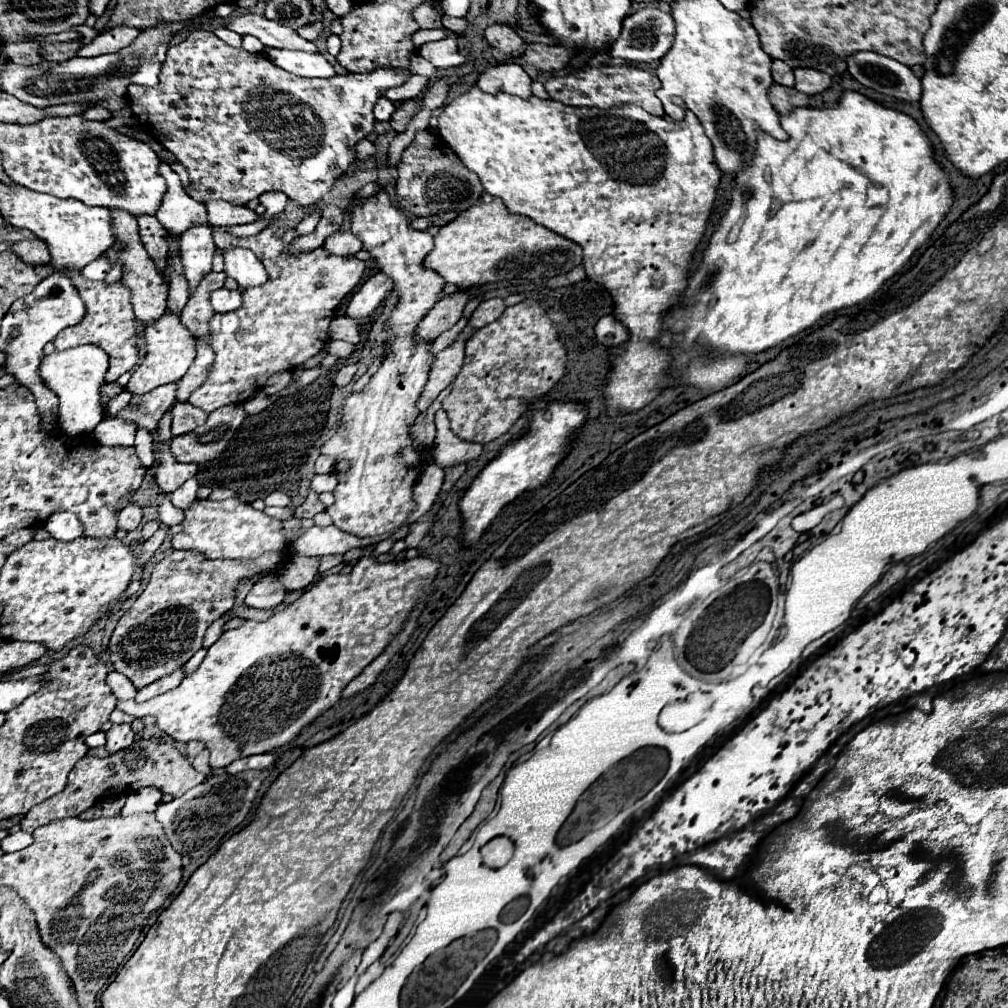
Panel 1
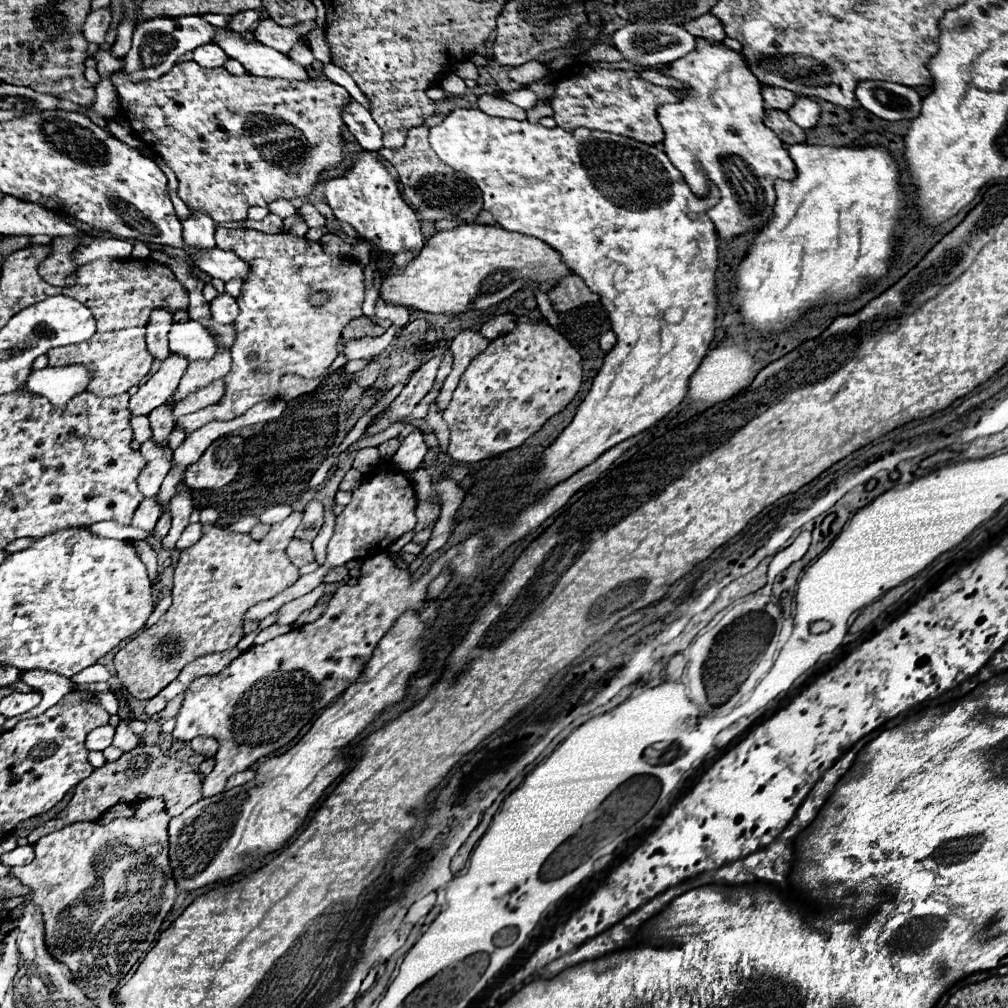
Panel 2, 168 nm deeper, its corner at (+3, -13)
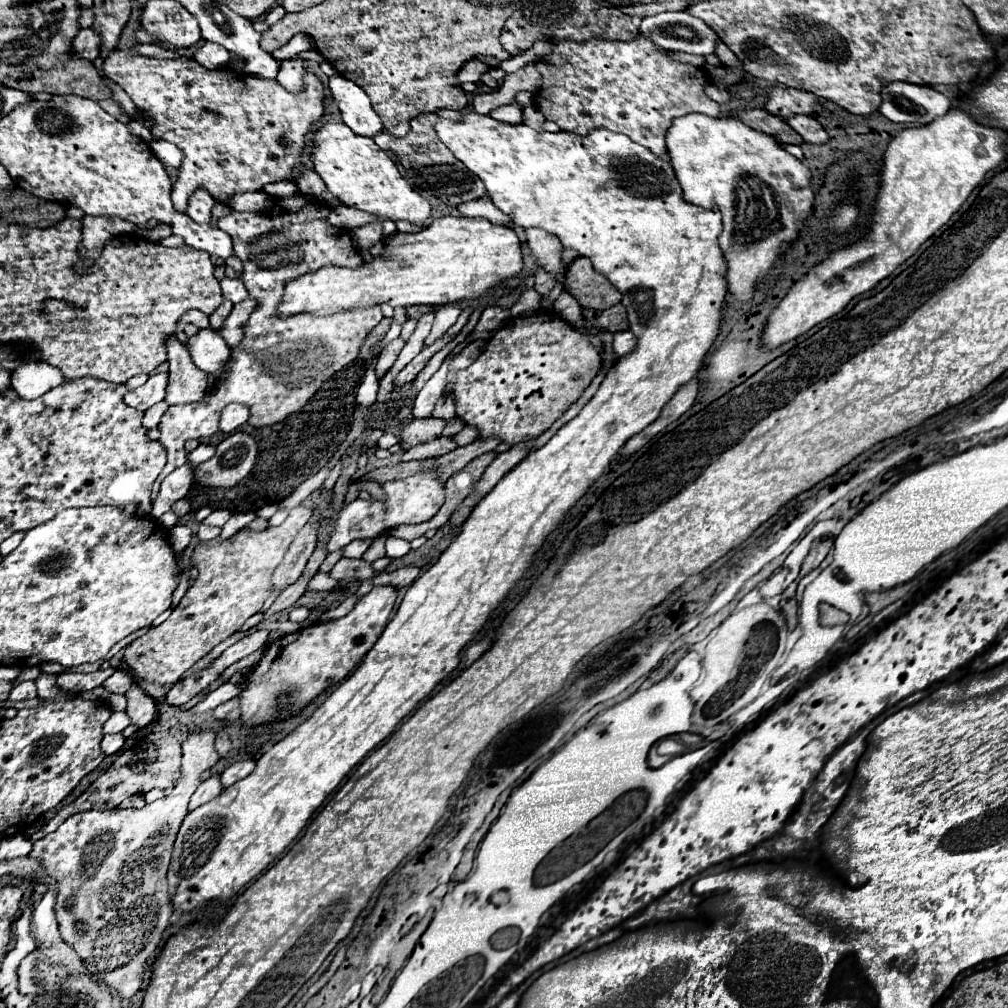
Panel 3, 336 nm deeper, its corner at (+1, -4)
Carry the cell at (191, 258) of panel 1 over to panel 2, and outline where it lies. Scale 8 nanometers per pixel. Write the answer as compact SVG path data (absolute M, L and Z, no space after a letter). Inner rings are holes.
M191 212L183 220L183 238L187 246L201 246L201 248L211 248L215 246L215 222L205 214L205 212Z

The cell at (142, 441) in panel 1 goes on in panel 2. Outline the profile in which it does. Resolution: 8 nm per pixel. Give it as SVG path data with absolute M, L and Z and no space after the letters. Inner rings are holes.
M135 416L131 418L131 428L133 428L133 438L137 442L145 442L151 438L151 426L147 416Z

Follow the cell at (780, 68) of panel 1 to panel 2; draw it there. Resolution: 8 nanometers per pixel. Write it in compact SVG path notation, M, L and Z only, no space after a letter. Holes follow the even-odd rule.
M763 86L763 100L769 108L775 108L775 110L781 110L781 112L787 112L795 102L797 102L797 96L793 92L787 92L787 90L779 90L779 88L767 88Z

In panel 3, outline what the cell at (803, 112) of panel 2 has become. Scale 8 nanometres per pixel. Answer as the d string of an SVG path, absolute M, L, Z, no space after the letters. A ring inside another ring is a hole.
M793 115L787 119L787 123L803 137L807 143L825 143L827 131L821 127L821 123L813 115Z

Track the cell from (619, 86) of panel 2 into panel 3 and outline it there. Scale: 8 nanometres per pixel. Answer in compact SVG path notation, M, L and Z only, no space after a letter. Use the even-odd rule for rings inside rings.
M637 37L629 43L607 39L591 39L587 43L557 41L553 43L553 51L537 61L537 67L543 75L543 85L535 97L537 107L549 121L555 121L559 129L573 131L577 135L587 135L595 127L605 127L609 131L625 133L631 141L651 149L655 155L663 155L667 151L665 133L671 127L673 117L681 117L693 111L711 117L721 115L721 105L709 99L703 91L703 85L709 83L709 75L701 67L683 65L665 57L663 49L653 47L653 43L645 37Z

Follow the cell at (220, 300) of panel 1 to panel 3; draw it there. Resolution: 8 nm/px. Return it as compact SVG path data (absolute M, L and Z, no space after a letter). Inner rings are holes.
M225 277L221 281L221 289L223 289L223 297L231 303L241 303L243 299L247 299L247 289L241 279L227 279Z

